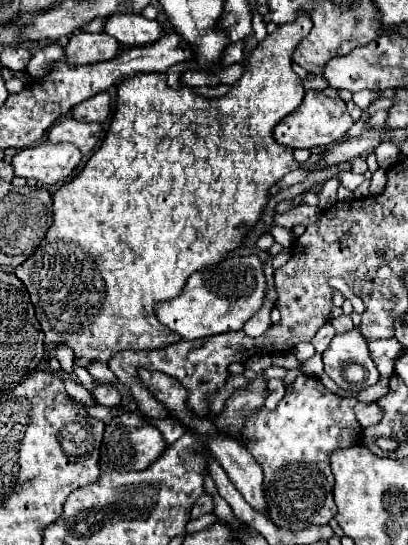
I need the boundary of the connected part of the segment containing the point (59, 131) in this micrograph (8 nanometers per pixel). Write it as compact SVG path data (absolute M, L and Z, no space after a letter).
M63 117L59 123L55 123L49 133L47 139L51 143L73 143L79 147L81 153L89 153L95 149L99 135L101 135L101 123L85 123L85 121L77 121L73 117Z

